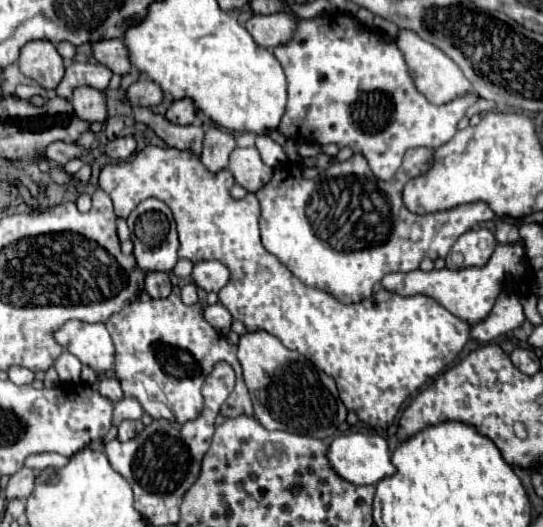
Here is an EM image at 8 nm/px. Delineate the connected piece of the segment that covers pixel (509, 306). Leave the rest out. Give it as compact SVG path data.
M511 289L504 290L497 298L489 318L471 328L471 338L477 340L479 344L489 344L497 336L523 326L525 320L527 318L523 314L523 306L517 300L517 296Z

